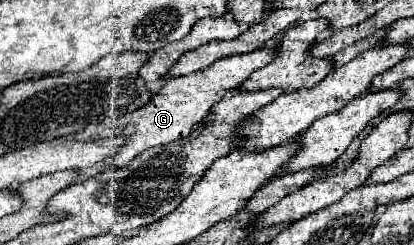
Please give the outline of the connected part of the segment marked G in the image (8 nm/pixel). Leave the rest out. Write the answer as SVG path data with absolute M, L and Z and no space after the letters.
M272 48L272 50L256 50L252 54L222 58L222 60L216 60L212 66L198 70L194 74L172 78L160 88L158 94L154 94L150 98L150 102L144 108L138 108L136 112L122 116L122 120L118 118L118 120L104 120L98 124L90 124L82 132L72 136L72 140L76 140L76 142L104 142L110 136L122 136L126 142L124 142L122 150L114 158L108 160L108 164L114 168L128 166L130 160L134 160L138 154L142 154L144 150L148 150L152 146L164 146L164 144L170 144L174 140L186 138L190 134L190 130L194 130L200 122L204 122L206 114L210 112L210 108L216 102L220 102L226 94L234 92L254 70L258 70L266 62L270 62L274 58L274 52L276 50Z

